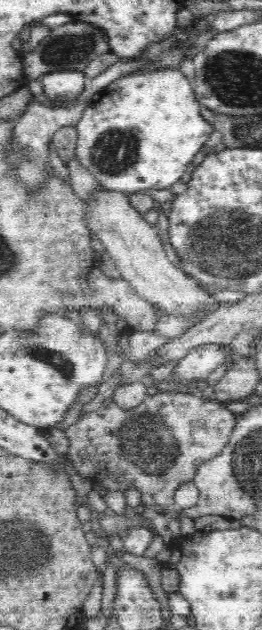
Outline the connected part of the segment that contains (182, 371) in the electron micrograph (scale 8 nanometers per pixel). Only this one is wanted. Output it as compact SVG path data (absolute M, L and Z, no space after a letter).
M204 344L179 360L175 369L173 369L173 379L194 381L205 379L209 373L215 371L219 365L222 365L226 358L225 351L221 344Z

